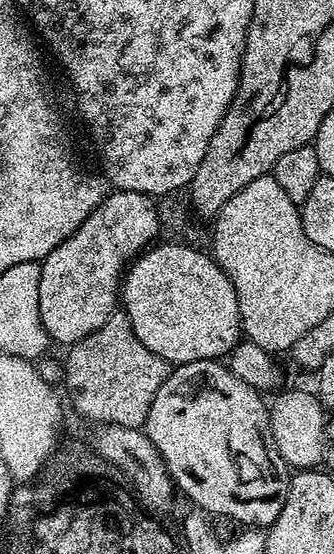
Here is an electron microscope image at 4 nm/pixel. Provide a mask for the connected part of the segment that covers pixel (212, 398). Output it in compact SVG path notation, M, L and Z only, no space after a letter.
M204 358L194 362L183 362L170 369L167 380L163 380L159 392L155 392L155 400L151 400L151 412L147 412L147 420L143 427L145 435L151 440L151 444L155 444L167 472L173 477L174 487L180 493L182 490L197 505L194 507L198 511L209 516L226 514L227 517L234 518L237 522L243 522L241 524L247 528L268 528L279 516L279 512L283 512L283 504L287 500L287 488L291 477L291 467L285 463L283 456L279 456L279 452L273 443L271 424L269 423L269 406L261 398L264 398L262 391L243 380L239 380L239 376L235 376L228 365L222 364L220 361Z

